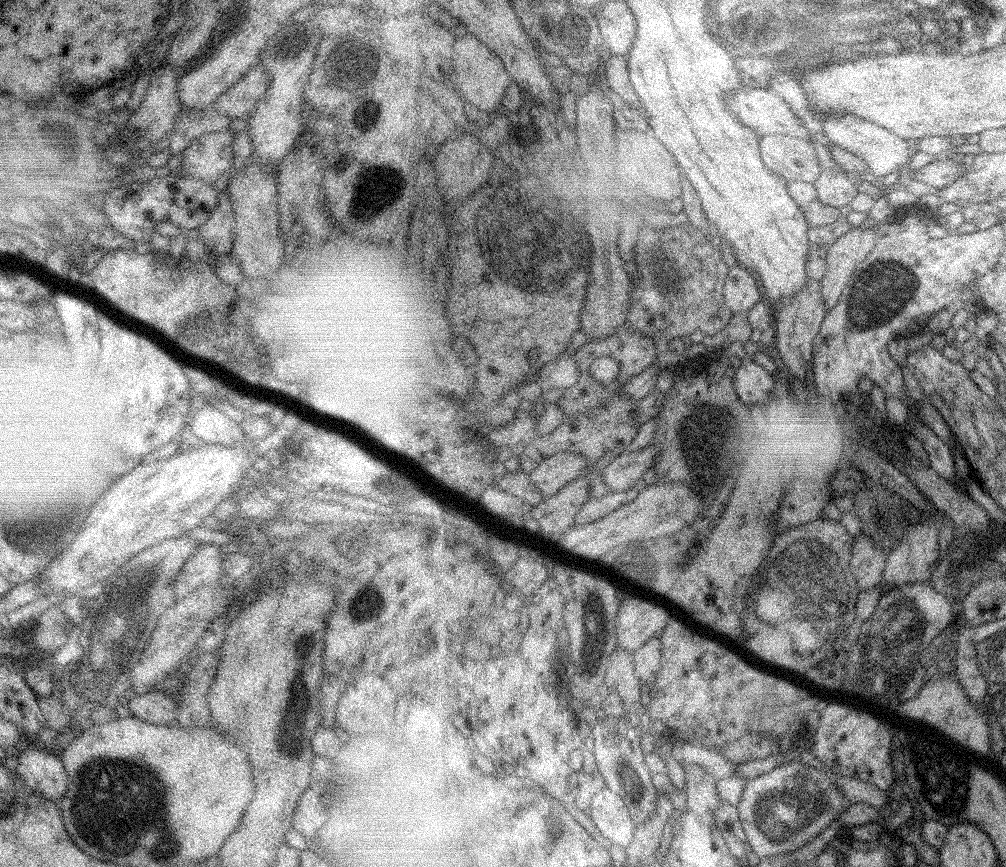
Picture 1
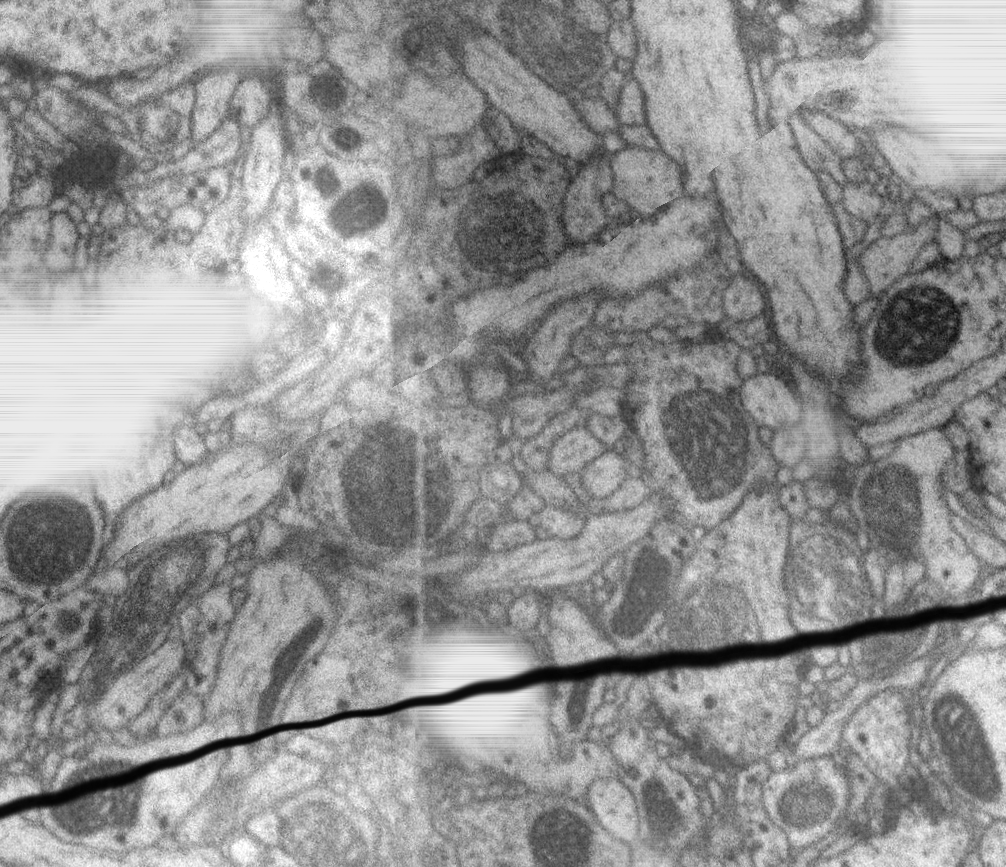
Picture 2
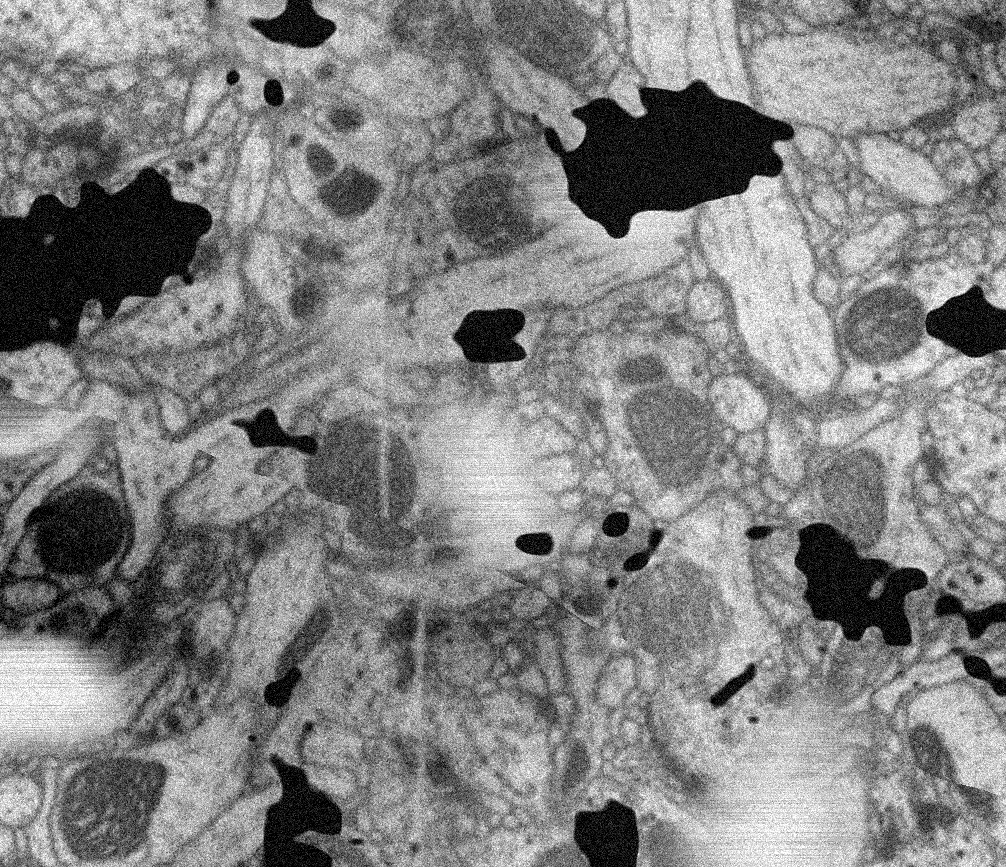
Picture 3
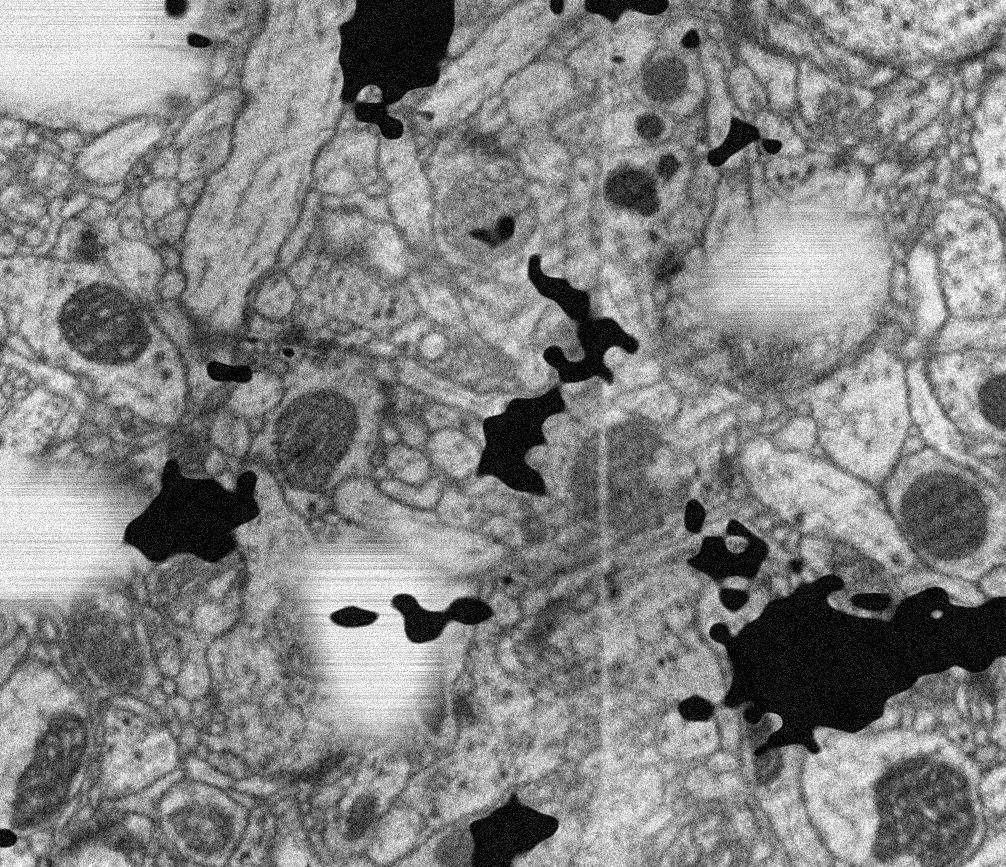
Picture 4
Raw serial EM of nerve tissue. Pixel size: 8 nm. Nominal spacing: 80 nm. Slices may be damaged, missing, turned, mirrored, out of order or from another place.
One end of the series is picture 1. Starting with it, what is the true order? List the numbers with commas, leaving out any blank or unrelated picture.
1, 4, 2, 3

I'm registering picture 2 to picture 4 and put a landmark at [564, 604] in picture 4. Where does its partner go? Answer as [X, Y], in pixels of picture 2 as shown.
[459, 612]

